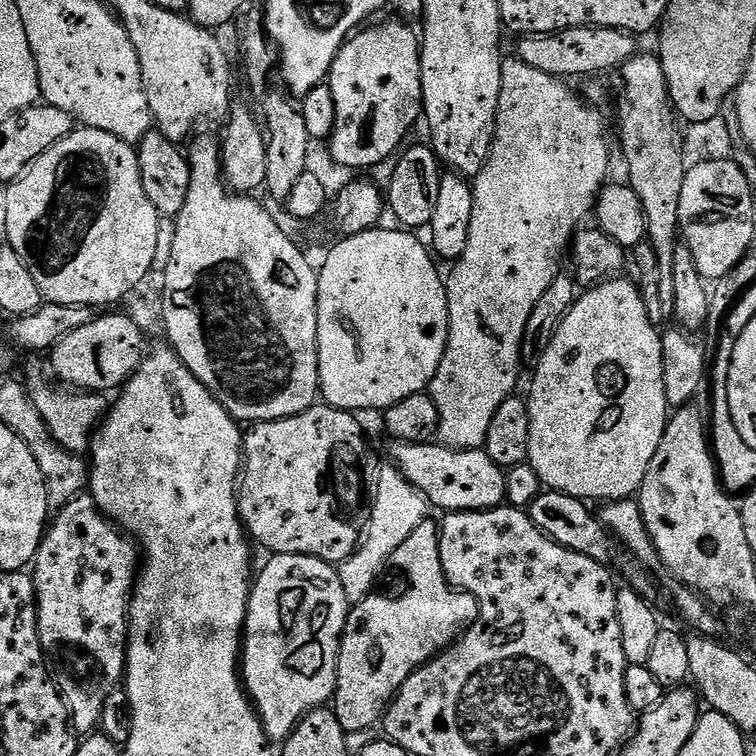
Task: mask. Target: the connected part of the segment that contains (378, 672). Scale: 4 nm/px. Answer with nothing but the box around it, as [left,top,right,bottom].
[334,518,480,733]

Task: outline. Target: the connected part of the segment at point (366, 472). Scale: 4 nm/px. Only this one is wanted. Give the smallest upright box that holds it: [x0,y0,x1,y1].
[238,402,381,566]

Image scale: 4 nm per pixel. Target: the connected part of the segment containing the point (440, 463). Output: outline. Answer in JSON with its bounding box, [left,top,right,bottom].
[391,440,506,513]

